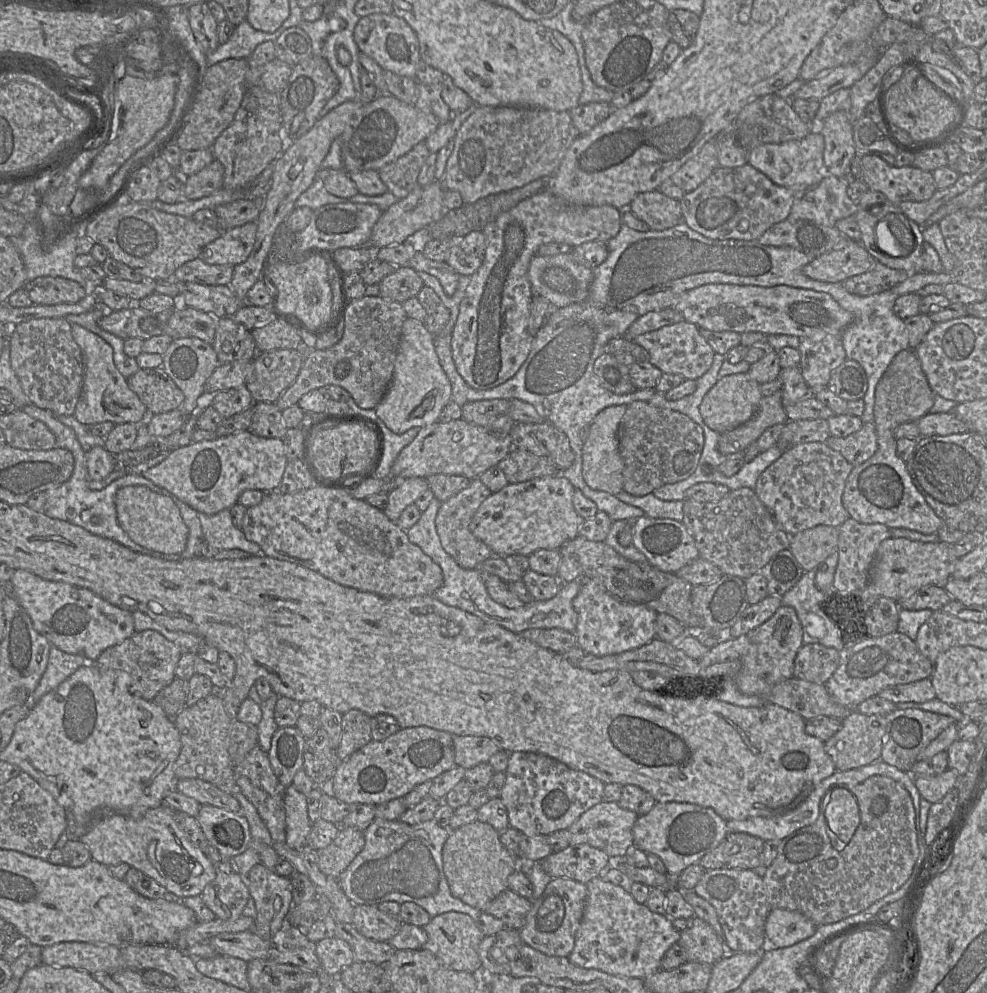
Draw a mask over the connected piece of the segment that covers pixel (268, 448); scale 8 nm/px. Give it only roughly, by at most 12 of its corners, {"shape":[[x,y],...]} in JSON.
{"shape":[[239,431],[141,473],[213,515],[277,491],[282,439]]}

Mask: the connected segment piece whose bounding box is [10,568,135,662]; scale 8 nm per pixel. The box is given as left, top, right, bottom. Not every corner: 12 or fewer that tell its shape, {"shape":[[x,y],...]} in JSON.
{"shape":[[14,570],[10,593],[51,645],[95,662],[133,612]]}

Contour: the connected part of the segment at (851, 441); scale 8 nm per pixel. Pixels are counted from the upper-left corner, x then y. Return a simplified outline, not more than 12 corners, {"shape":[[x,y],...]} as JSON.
{"shape":[[873,424],[826,445],[858,466],[877,451]]}

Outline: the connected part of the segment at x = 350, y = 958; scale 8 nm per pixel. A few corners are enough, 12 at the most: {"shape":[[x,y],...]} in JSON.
{"shape":[[335,936],[317,942],[325,976],[338,976],[356,961],[351,946]]}

